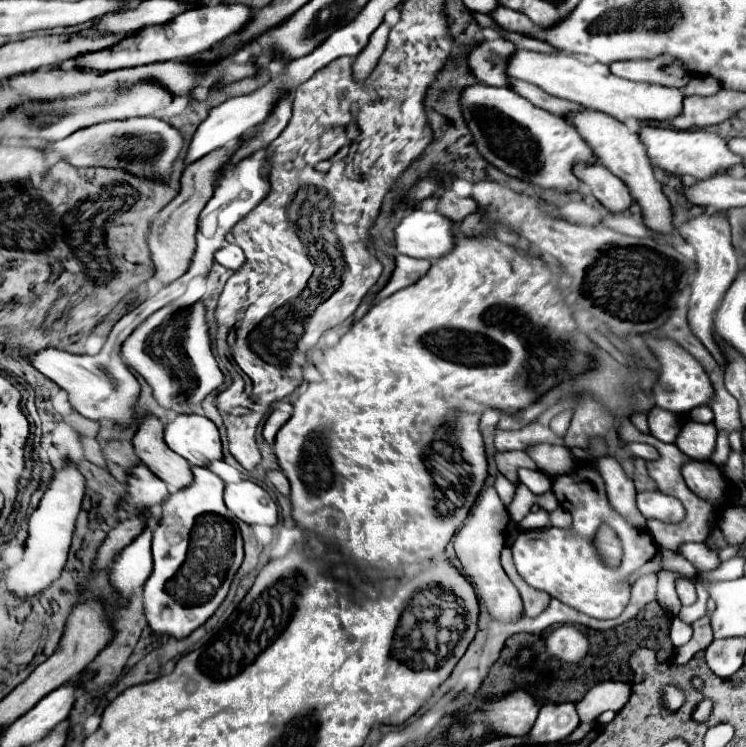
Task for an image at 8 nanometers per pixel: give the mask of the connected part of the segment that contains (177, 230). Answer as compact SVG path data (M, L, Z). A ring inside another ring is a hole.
M232 144L222 146L222 148L206 154L204 158L196 160L194 164L190 164L182 172L178 196L152 222L148 244L150 244L150 252L152 252L152 262L156 266L154 278L158 282L170 284L170 282L178 280L182 274L186 274L186 270L190 268L190 262L194 258L194 248L196 248L196 222L198 222L198 214L202 212L206 202L210 200L210 196L214 192L216 172L218 172L220 164L226 162L230 152L232 152Z

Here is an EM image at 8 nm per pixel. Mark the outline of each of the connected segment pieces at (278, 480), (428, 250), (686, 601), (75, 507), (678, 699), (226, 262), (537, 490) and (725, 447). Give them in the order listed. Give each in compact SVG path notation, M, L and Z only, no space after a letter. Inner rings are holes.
M268 470L266 476L268 476L268 480L274 484L274 488L276 488L280 494L284 494L284 496L290 494L290 484L288 484L286 476L284 476L280 470Z
M422 208L410 210L394 232L396 250L414 258L438 260L452 252L456 244L452 220L440 212L428 212Z
M685 578L678 579L676 581L676 590L678 590L682 606L690 606L690 604L696 602L696 588L689 580Z
M66 462L64 468L54 474L48 492L44 494L40 506L30 516L28 522L30 536L26 542L22 562L6 570L4 574L4 582L10 592L14 592L16 596L32 596L48 588L60 576L68 558L68 548L74 532L74 522L80 512L82 496L84 496L84 478L80 476L80 472L74 468L72 462Z
M668 686L666 692L664 692L664 706L670 708L670 710L676 710L676 708L680 708L682 704L684 704L684 694L682 694L682 690L678 690L678 688L674 688L674 686Z
M226 244L224 248L220 248L220 250L214 254L214 258L216 258L216 262L222 264L224 268L232 268L232 270L236 270L236 268L240 268L240 266L244 264L244 252L242 252L242 248L236 246L236 244Z
M520 468L518 470L518 478L534 492L534 494L544 494L552 488L552 482L550 478L540 472L540 470L528 470L528 468Z
M724 431L718 432L716 447L710 457L710 461L718 465L724 465L730 453L728 434Z

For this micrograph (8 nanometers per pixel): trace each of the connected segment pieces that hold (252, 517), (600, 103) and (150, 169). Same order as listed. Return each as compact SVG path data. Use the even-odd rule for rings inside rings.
M252 480L226 484L224 502L236 518L248 524L274 526L278 520L278 506L270 498L270 494Z
M558 48L551 54L518 50L510 58L508 72L512 78L532 82L552 96L576 102L588 110L604 112L622 122L626 122L628 118L664 122L682 114L682 94L678 88L666 88L660 84L640 84L640 82L630 82L626 78L618 78L610 74L609 64L602 64L586 54L574 56Z
M142 116L142 118L130 118L130 120L112 120L102 122L90 128L82 128L68 138L48 144L50 148L58 150L60 156L78 168L88 166L114 166L124 168L138 176L150 176L150 178L168 178L172 170L172 162L176 160L180 148L182 148L182 136L176 128L166 124L160 118L154 116Z

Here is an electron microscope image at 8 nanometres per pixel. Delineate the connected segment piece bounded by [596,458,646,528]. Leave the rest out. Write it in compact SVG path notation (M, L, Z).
M600 458L596 462L596 468L606 484L606 494L610 500L610 506L618 510L626 522L630 522L636 528L644 526L644 516L636 508L636 492L632 480L628 480L622 472L622 466L614 458Z

